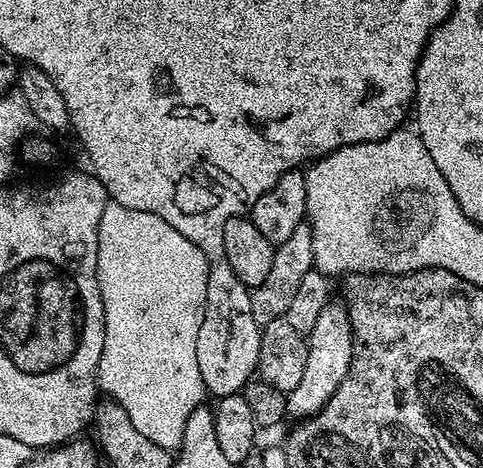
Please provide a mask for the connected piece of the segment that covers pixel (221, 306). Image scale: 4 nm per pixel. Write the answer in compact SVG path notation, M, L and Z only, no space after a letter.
M223 252L208 258L208 283L198 344L194 348L194 369L202 372L205 391L213 399L239 394L257 373L261 326L254 320L252 290L230 268Z

